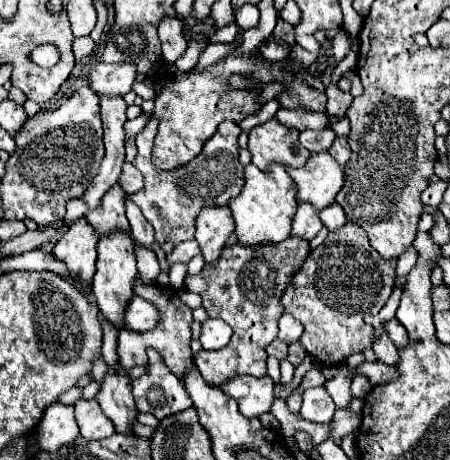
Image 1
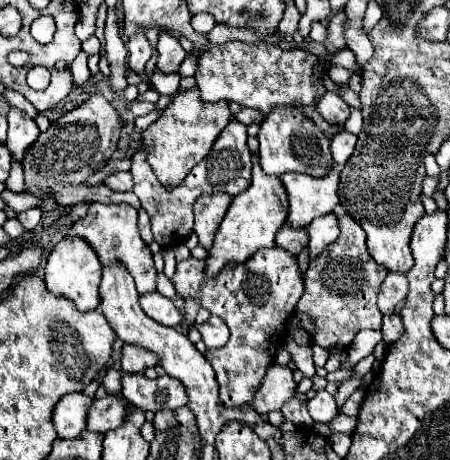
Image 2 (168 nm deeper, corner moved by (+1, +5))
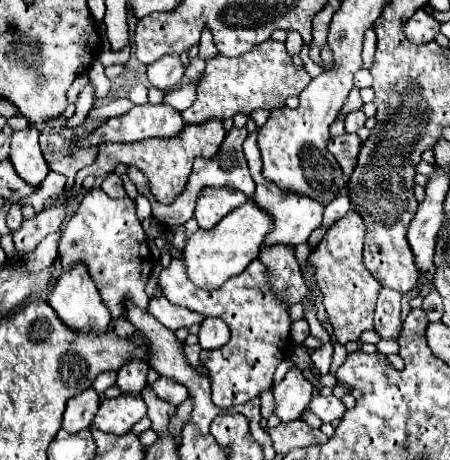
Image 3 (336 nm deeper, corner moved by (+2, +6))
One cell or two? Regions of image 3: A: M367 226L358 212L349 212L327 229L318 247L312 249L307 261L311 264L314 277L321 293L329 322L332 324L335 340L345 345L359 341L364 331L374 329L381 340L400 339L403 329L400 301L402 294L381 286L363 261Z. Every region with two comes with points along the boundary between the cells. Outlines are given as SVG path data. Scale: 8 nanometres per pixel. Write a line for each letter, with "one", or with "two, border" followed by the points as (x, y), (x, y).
A: two, border (382, 286), (377, 295), (372, 318), (374, 328)

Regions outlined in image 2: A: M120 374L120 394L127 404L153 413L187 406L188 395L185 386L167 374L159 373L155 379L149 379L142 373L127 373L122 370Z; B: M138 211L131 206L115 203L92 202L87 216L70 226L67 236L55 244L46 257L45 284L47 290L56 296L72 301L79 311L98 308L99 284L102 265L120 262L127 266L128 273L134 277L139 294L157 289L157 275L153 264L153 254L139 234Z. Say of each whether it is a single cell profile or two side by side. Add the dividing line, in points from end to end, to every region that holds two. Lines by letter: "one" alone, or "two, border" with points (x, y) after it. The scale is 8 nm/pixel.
A: one
B: two, border (67, 236), (80, 236), (95, 251), (98, 260), (102, 264)

